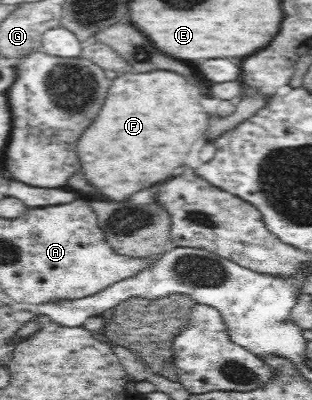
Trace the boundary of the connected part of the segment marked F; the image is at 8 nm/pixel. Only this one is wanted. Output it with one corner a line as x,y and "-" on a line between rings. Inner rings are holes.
169,71
115,77
105,91
99,113
75,145
79,169
91,193
103,201
125,201
183,165
185,153
207,129
207,113
199,107
203,97
205,85
195,87

